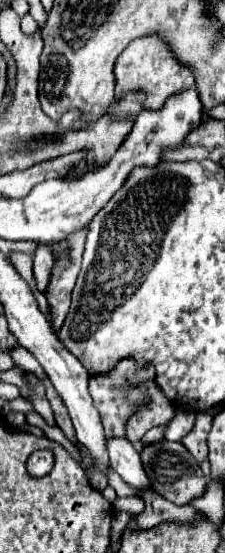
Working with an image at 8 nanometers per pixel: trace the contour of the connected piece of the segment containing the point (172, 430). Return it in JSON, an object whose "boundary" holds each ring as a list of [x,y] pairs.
{"boundary":[[[177,412],[175,418],[169,422],[169,426],[165,428],[165,438],[167,440],[181,440],[187,432],[191,432],[193,422],[195,422],[195,414]]]}

